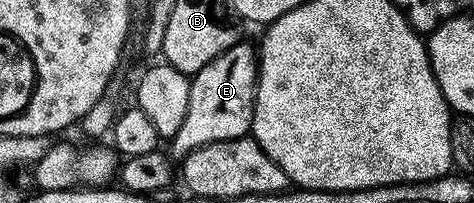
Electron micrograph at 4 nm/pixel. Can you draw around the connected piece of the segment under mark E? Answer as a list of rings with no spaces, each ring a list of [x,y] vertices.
[[[248,42],[236,43],[227,53],[215,57],[199,73],[192,76],[187,101],[187,117],[179,133],[171,141],[172,154],[178,157],[190,155],[197,147],[215,141],[239,139],[250,134],[253,126],[253,102],[257,92],[257,57],[258,52],[247,45]]]

